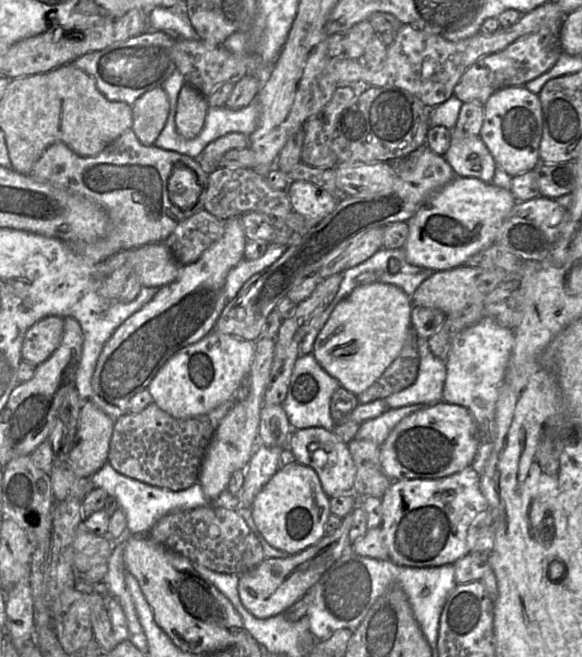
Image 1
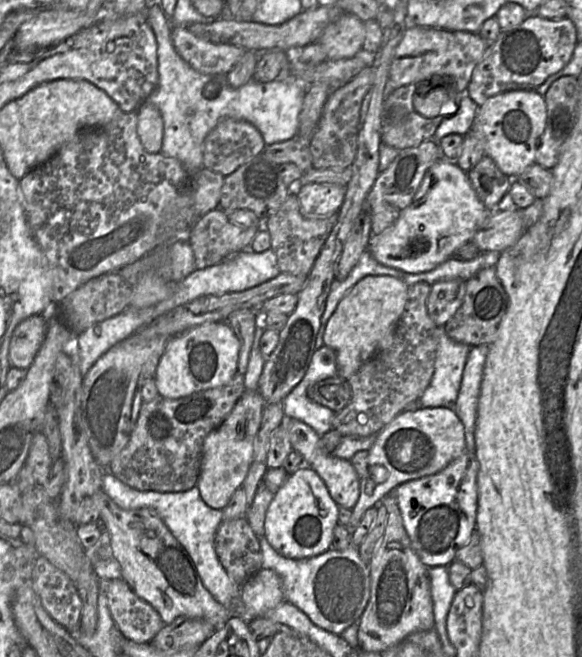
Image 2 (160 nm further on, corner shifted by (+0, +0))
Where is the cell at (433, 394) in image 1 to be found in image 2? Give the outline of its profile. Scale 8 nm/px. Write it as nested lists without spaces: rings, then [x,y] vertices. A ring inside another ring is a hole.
[[[437,327],[437,333],[434,373],[418,402],[422,407],[445,407],[454,410],[471,346],[450,339],[444,327]]]

